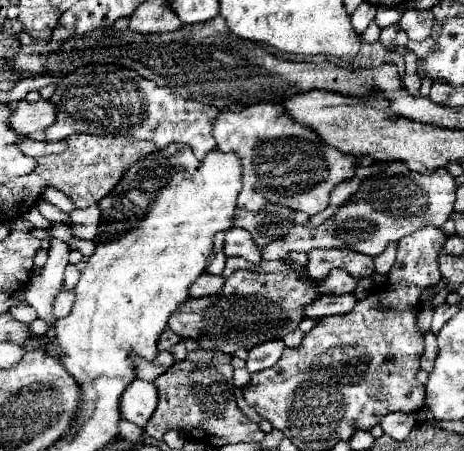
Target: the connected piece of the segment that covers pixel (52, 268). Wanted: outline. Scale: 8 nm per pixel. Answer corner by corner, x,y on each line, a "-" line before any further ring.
51,238
49,246
49,260
45,264
45,270
39,278
31,278
27,282
27,292
25,292
25,302
31,304
39,318
43,318
47,324
53,322
51,314
51,304
55,294
63,288
63,272
67,266
67,250
69,246
59,240

